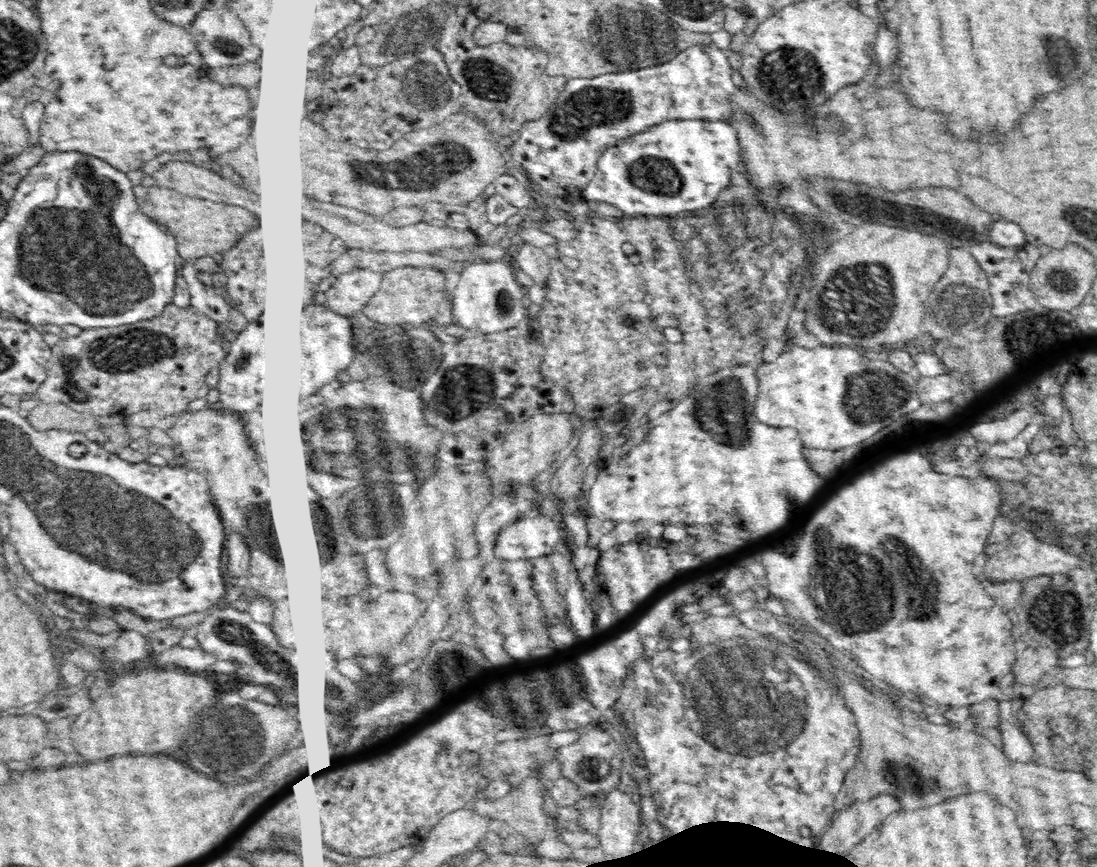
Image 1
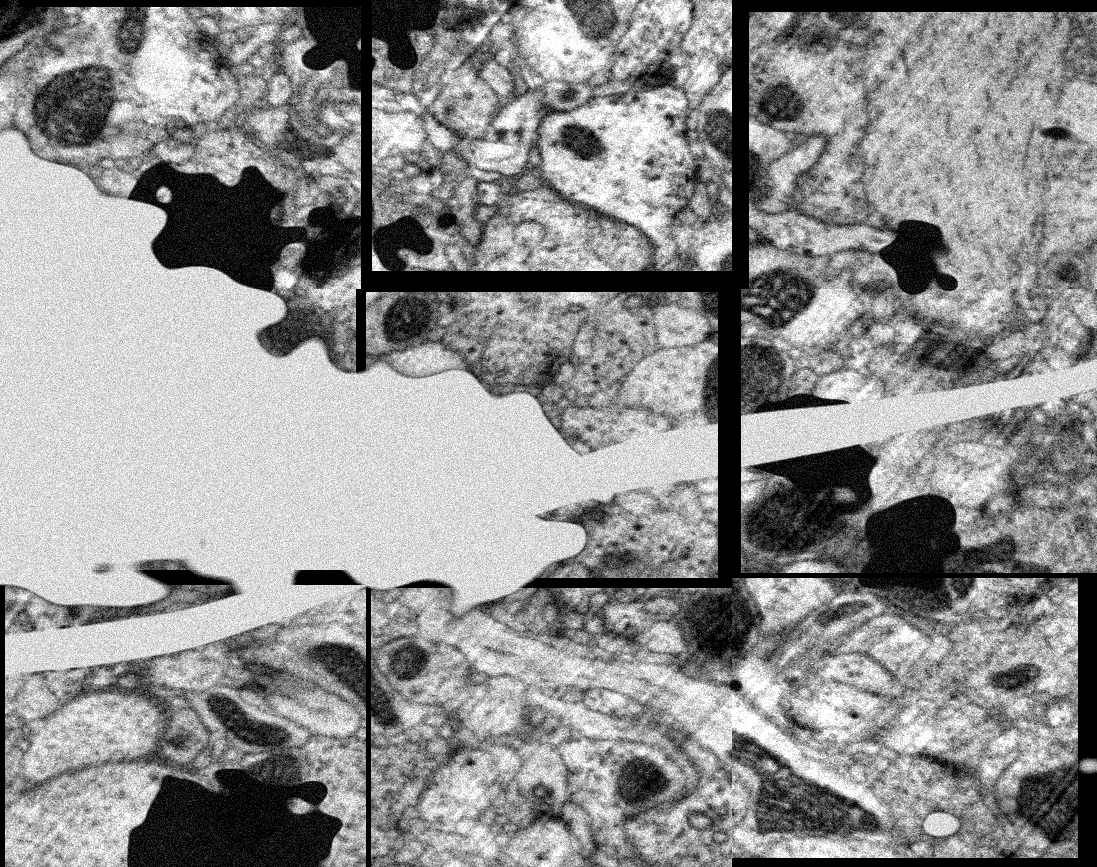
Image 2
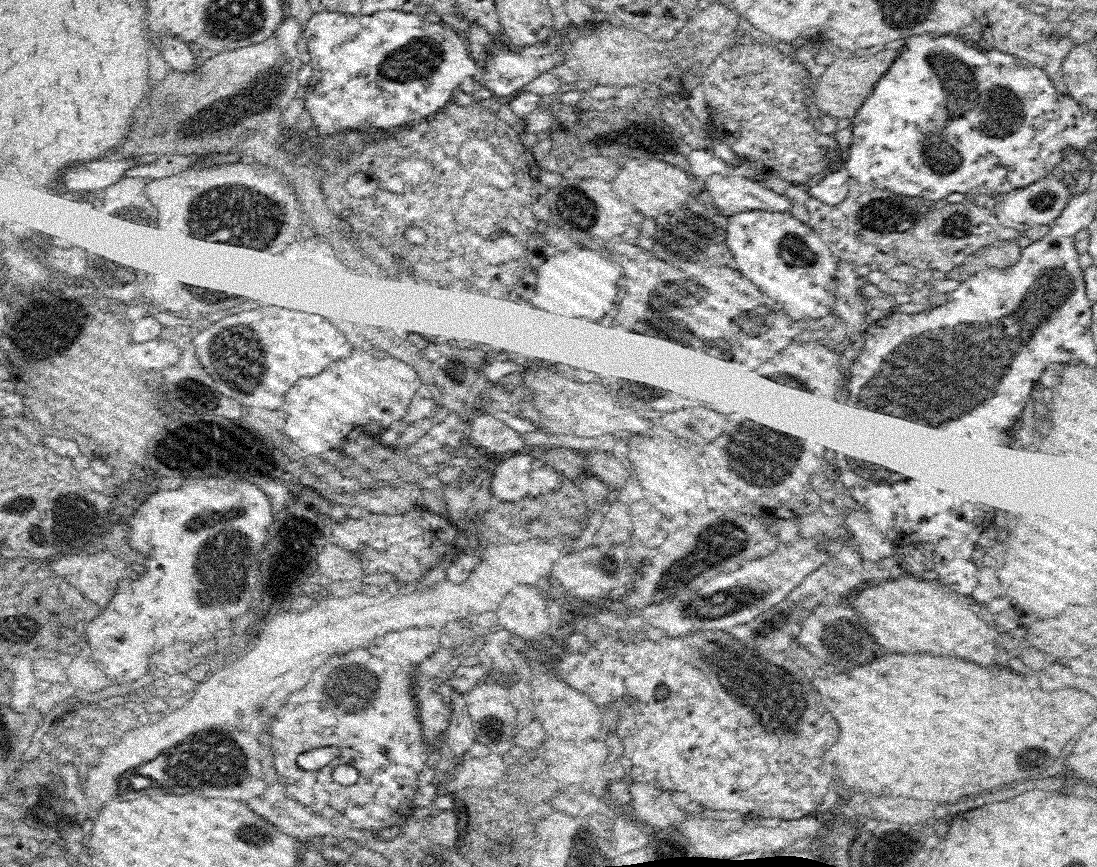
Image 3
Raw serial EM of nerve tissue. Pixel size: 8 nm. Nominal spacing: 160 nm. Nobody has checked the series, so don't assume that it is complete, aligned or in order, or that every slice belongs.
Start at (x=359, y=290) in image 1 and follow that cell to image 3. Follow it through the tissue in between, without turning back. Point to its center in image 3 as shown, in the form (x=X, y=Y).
(x=734, y=194)

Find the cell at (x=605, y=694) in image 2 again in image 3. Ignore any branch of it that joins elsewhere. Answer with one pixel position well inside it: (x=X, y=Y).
(x=369, y=712)

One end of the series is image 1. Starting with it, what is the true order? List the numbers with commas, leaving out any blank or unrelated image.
1, 3, 2

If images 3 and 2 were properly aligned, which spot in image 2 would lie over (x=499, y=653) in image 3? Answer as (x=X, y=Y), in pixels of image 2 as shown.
(x=526, y=727)

